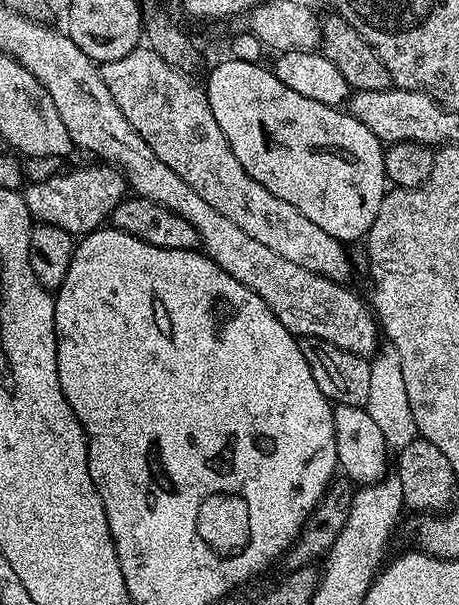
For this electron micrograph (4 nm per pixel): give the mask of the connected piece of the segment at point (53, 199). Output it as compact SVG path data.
M91 162L84 168L60 170L45 182L30 182L21 195L32 221L57 226L73 238L82 238L108 223L111 211L125 199L129 189L122 172L106 162Z

